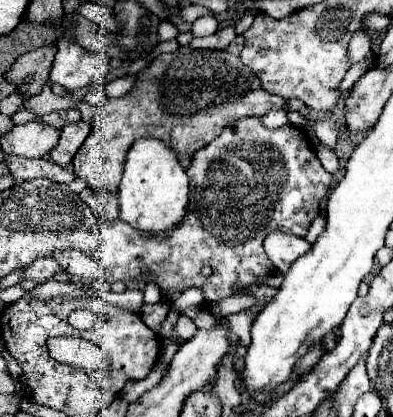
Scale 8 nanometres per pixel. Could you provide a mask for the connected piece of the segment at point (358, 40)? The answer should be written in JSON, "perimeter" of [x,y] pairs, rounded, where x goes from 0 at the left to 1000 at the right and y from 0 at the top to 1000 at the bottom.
{"perimeter":[[[908,79],[908,84],[893,94],[893,103],[888,103],[893,151],[908,151],[908,146],[919,146],[924,137],[934,137],[934,132],[944,127],[944,98],[929,94],[929,89],[939,89],[939,84],[934,84],[934,79],[929,79],[929,84],[924,84],[924,79]]]}

